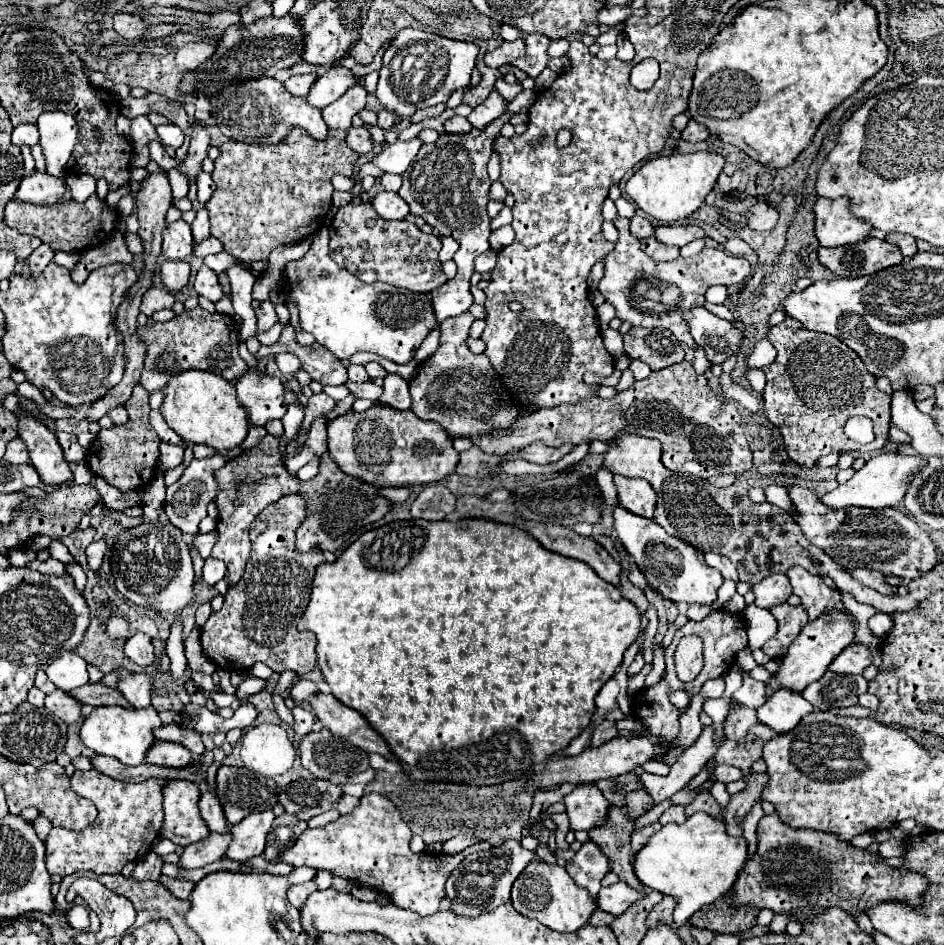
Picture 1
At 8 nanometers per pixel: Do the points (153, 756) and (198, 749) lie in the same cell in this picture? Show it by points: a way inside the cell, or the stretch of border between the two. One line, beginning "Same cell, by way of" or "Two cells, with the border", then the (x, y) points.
Two cells, with the border (156, 740), (164, 739), (181, 744), (181, 746), (184, 746), (189, 752), (193, 753), (194, 759)

